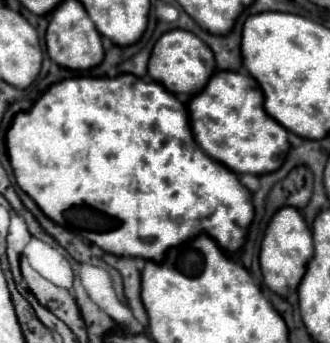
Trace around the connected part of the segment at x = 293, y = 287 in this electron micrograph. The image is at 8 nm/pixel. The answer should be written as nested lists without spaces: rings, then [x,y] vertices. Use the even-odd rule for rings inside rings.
[[[281,207],[267,223],[267,229],[261,241],[259,265],[263,271],[265,285],[281,297],[287,297],[289,293],[297,291],[301,275],[305,273],[305,265],[311,257],[313,257],[313,239],[311,239],[309,225],[305,223],[305,219],[295,207]]]

